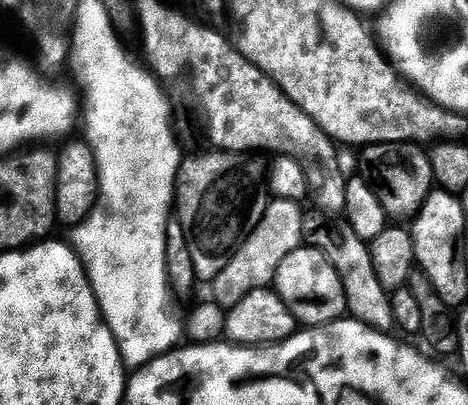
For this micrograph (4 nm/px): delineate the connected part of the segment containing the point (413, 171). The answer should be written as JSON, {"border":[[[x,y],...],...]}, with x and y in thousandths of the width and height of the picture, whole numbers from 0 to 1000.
{"border":[[[821,351],[782,360],[769,373],[769,437],[810,484],[825,541],[865,553],[891,536],[912,484],[929,464],[917,380],[887,351]]]}

